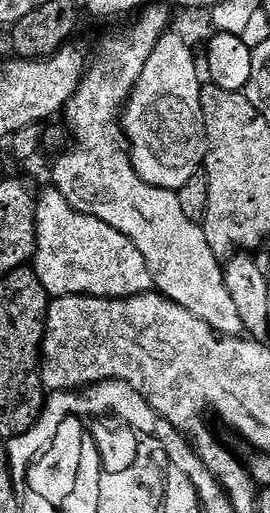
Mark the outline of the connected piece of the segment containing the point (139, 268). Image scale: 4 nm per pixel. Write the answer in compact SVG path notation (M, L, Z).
M55 188L45 190L35 202L35 245L33 248L33 257L31 259L31 269L37 279L37 283L45 289L45 293L50 299L66 298L67 296L75 296L76 294L85 294L88 298L130 298L136 294L148 294L154 289L153 281L149 276L149 270L146 268L145 261L141 253L135 248L132 241L127 236L123 236L115 228L111 228L107 224L103 224L98 218L92 218L86 214L80 214L78 210L74 210L71 204L67 204L67 200Z

